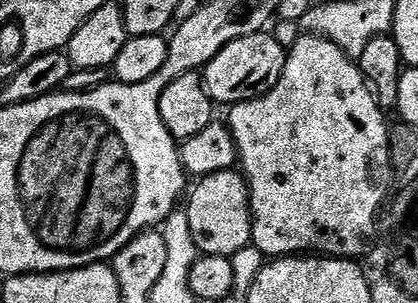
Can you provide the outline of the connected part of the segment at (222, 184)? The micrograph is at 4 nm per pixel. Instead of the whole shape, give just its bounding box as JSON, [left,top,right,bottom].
[186,168,252,258]

